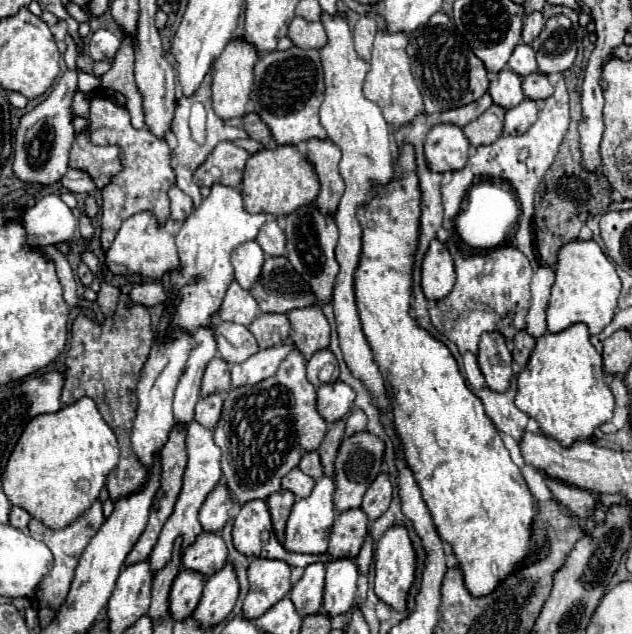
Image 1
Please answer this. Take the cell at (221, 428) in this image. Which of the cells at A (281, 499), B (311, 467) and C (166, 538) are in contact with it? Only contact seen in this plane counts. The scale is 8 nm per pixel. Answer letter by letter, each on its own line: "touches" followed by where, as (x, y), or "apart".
A: touches (272, 493)
B: touches (305, 454)
C: touches (220, 455)

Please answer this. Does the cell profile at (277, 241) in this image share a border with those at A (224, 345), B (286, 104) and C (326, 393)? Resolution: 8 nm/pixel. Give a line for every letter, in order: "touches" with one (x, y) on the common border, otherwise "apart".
A: apart
B: apart
C: apart

